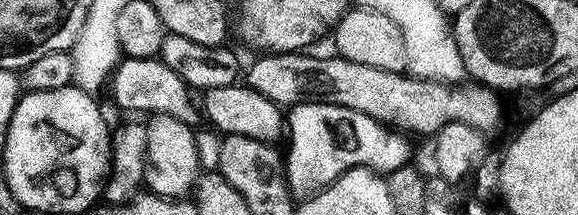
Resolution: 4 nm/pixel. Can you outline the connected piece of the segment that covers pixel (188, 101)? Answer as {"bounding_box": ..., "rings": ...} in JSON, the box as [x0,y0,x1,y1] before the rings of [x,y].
{"bounding_box":[108,56,204,126],"rings":[[[153,56],[148,58],[123,58],[118,61],[114,75],[108,81],[108,93],[122,108],[130,112],[150,112],[154,116],[176,118],[191,126],[203,123],[204,113],[195,93],[169,66]]]}

